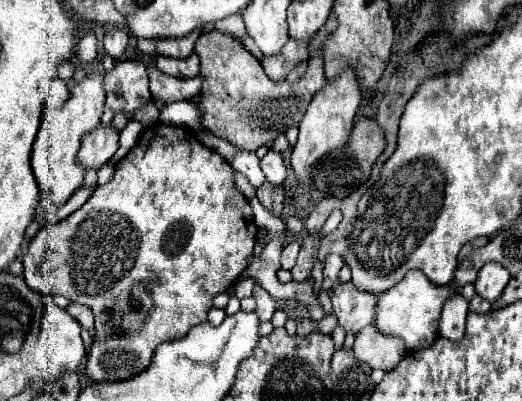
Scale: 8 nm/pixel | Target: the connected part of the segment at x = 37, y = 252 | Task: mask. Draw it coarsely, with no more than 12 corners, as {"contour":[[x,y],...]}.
{"contour":[[156,122],[22,258],[128,380],[254,256],[234,170]]}

